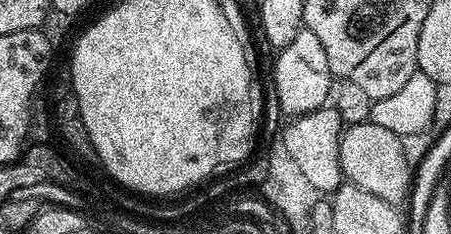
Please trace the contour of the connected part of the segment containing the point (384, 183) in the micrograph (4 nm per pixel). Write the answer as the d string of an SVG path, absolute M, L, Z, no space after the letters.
M368 119L358 120L350 129L348 126L341 134L339 163L348 184L379 195L389 205L400 206L410 196L411 163L405 154L405 142L395 131L387 131L387 127L379 127Z

